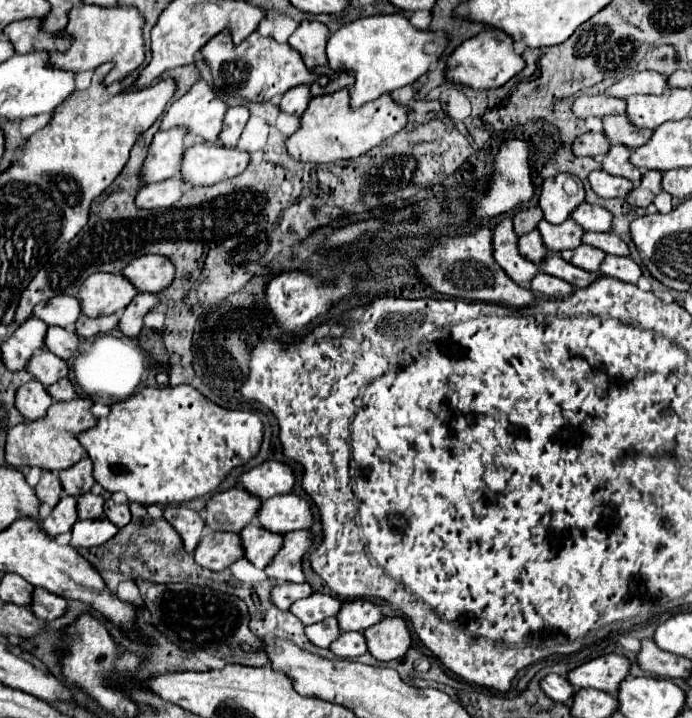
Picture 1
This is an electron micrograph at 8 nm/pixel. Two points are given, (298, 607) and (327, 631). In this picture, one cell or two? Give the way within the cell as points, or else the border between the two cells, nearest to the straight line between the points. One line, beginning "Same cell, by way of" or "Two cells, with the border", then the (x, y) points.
Two cells, with the border (305, 626), (313, 625), (314, 623), (319, 623), (324, 619), (332, 618), (333, 616), (335, 616)

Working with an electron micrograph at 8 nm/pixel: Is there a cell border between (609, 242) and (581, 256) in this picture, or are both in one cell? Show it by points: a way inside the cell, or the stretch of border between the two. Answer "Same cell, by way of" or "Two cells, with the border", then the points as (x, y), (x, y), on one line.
Two cells, with the border (583, 243), (587, 243), (589, 246), (592, 247), (597, 247), (597, 250), (605, 251), (607, 254)

